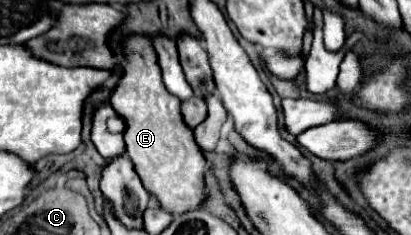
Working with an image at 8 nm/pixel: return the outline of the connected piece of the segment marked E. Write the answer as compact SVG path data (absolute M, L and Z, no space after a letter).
M133 35L133 37L123 39L121 47L123 47L123 59L125 59L123 75L117 81L109 103L125 121L125 153L135 163L135 171L139 173L145 189L159 199L163 209L173 211L173 213L185 213L185 211L203 207L205 157L193 139L193 131L181 119L181 111L179 111L181 101L175 95L171 95L165 83L161 81L161 69L157 65L157 53L153 49L151 39L147 39L147 35Z

